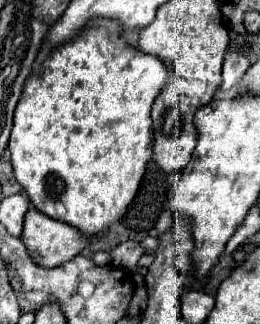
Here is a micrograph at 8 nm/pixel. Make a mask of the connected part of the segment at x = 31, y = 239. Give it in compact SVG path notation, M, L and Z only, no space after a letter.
M29 208L25 216L25 228L21 240L25 242L31 258L43 268L55 268L89 244L89 236L81 234L65 222L57 222L37 208Z

